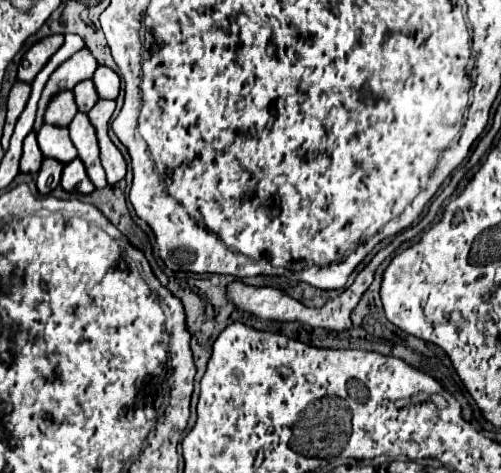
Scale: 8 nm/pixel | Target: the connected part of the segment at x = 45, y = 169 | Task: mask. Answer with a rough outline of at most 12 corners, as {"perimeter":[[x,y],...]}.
{"perimeter":[[44,159],[36,175],[42,195],[60,183],[62,163]]}

